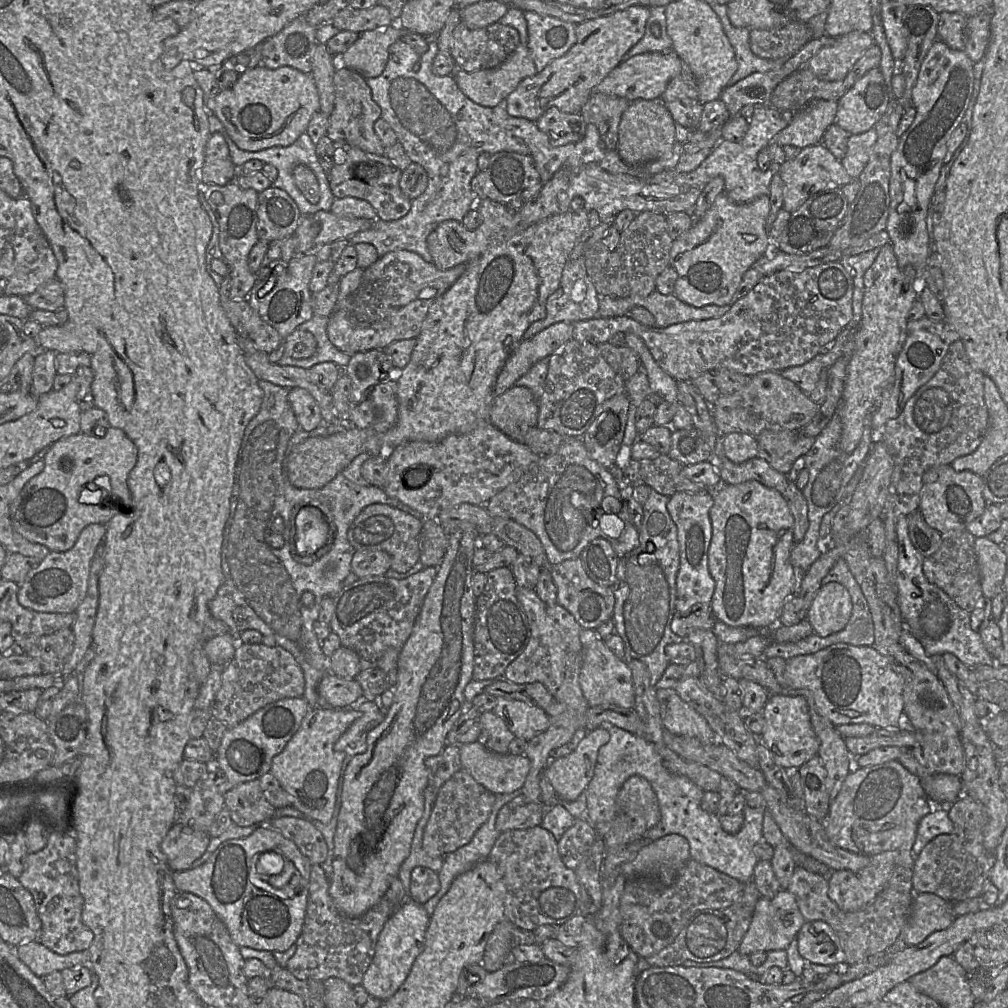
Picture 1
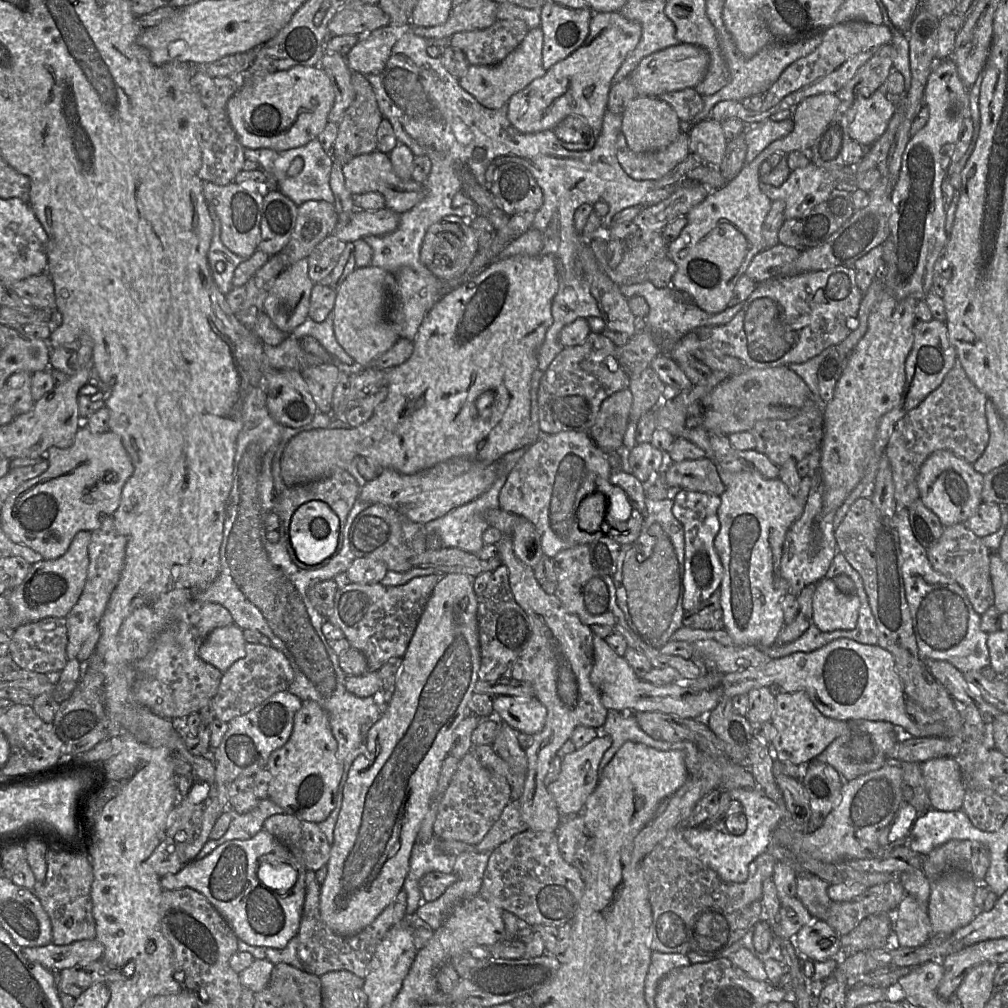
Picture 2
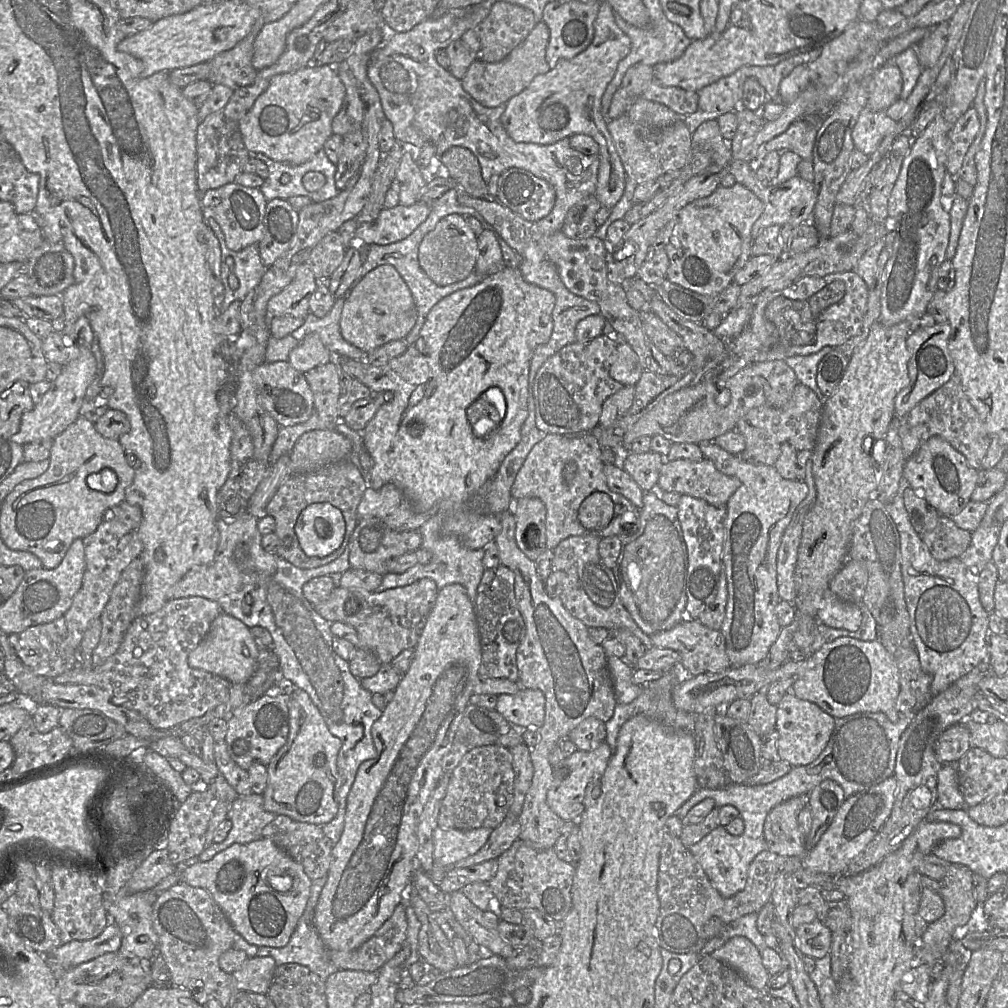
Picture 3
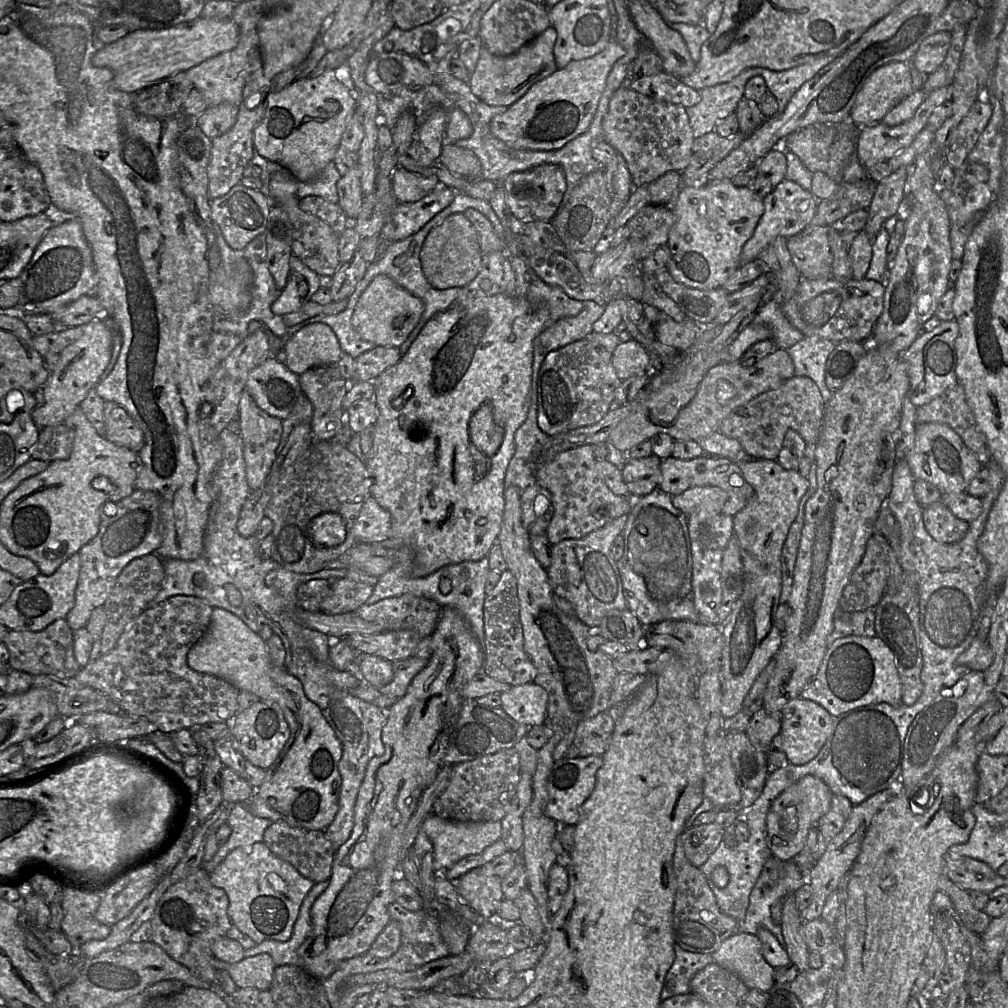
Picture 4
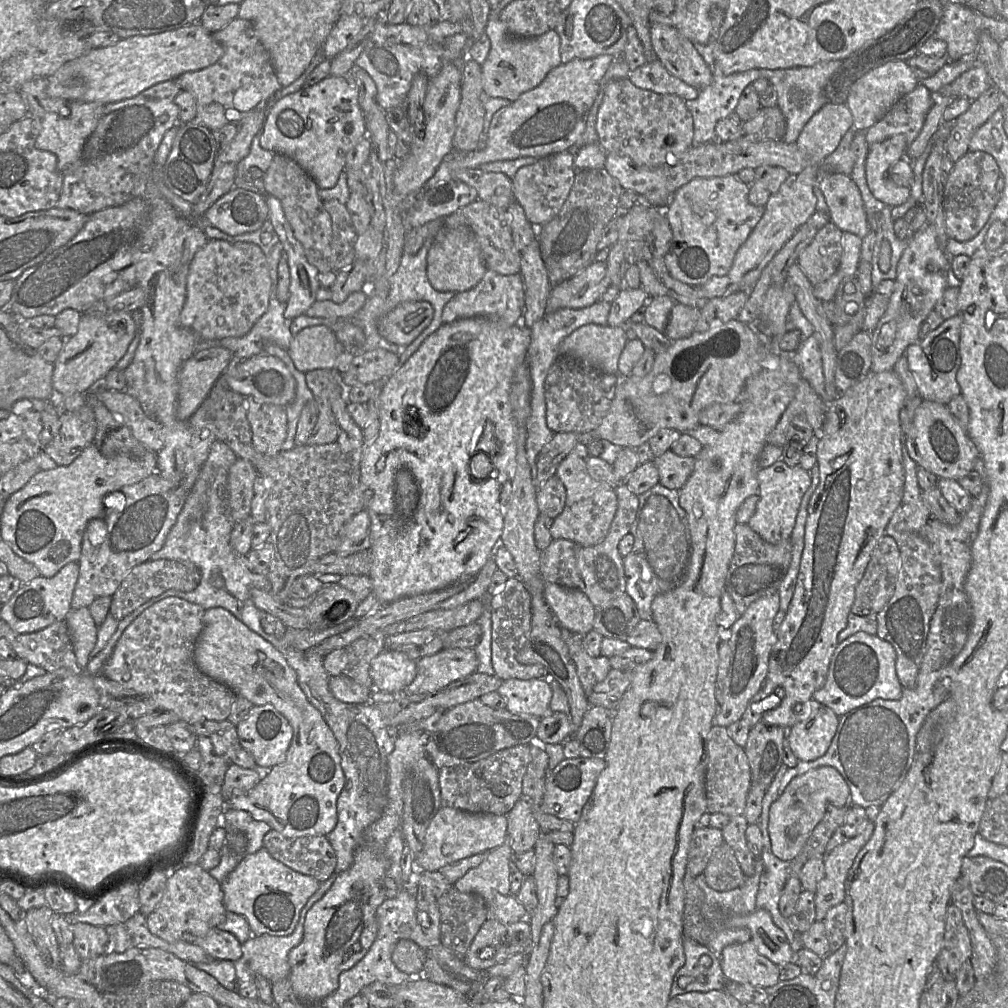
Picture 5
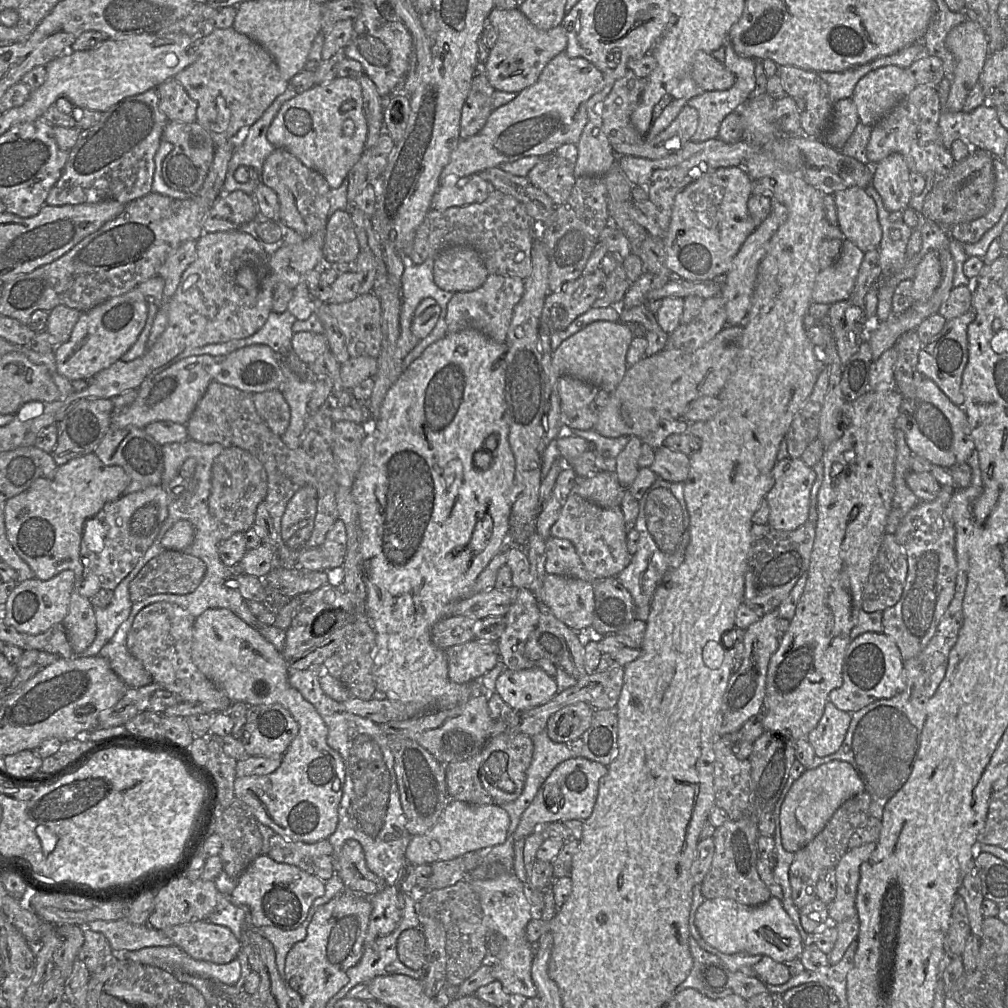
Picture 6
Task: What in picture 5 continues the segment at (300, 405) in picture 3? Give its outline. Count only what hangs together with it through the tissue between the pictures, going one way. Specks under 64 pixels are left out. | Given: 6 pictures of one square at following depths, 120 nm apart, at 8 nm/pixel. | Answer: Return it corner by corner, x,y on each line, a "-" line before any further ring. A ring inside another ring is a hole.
264,352
248,359
235,359
232,356
223,374
232,391
245,398
252,396
257,402
287,407
296,396
296,381
286,365
277,357

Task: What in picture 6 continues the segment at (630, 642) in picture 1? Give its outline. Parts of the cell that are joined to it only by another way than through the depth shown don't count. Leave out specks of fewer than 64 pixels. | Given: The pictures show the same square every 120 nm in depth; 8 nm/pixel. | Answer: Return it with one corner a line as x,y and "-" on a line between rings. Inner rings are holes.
658,478
639,500
639,513
635,521
640,536
638,549
629,565
617,575
618,581
633,598
637,620
648,620
655,590
665,574
684,560
690,541
690,520
683,490
684,483
671,483

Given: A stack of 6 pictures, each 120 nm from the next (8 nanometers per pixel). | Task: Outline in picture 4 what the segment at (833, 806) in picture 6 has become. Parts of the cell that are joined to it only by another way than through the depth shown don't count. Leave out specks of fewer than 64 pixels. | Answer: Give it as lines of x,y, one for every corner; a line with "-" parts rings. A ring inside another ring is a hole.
807,775
774,800
766,816
767,845
772,855
783,862
794,861
803,850
810,828
830,809
834,794
818,777

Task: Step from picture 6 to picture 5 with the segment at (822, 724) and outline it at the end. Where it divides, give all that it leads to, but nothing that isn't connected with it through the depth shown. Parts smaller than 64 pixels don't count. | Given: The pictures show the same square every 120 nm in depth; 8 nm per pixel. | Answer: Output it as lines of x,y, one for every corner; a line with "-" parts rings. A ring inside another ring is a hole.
811,699
794,707
796,723
786,729
786,739
799,761
823,756
836,733
839,716
826,705

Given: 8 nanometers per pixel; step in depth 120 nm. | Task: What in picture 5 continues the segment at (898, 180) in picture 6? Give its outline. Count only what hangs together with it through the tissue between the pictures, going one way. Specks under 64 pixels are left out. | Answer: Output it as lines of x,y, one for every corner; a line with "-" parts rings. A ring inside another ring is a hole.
903,134
869,146
865,166
868,186
874,197
890,208
904,204
911,195
910,188
897,185
890,175
891,167
904,158
907,147

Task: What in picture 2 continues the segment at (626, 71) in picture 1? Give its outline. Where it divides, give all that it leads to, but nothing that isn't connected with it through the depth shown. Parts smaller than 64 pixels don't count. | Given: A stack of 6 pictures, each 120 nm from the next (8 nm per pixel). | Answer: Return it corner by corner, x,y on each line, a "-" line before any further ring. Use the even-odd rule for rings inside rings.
679,43
643,58
628,78
638,96
659,97
667,92
695,88
705,77
708,64
709,54
704,48

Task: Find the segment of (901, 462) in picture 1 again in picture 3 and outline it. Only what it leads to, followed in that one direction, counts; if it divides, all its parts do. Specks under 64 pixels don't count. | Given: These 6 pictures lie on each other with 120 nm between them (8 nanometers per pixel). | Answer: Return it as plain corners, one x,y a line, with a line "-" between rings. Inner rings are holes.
954,373
947,383
900,419
898,434
903,454
907,460
917,452
925,441
933,436
939,436
960,452
968,464
977,471
981,470
982,461
991,443
984,424
963,391
961,379
957,373

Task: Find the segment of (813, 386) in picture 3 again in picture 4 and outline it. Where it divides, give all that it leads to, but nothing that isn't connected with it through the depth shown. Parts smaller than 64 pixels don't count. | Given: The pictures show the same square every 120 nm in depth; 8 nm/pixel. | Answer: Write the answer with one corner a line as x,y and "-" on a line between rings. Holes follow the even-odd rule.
809,336
787,349
794,363
795,375
812,379
825,402
828,402
833,395
825,383
825,369
828,356
836,344
828,339

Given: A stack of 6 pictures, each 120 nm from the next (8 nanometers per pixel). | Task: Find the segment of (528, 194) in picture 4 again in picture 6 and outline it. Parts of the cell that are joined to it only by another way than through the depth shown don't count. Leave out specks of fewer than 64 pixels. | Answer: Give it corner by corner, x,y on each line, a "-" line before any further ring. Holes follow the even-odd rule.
563,144
553,152
538,157
539,162
529,171
527,178
559,207
569,198
576,181
577,146

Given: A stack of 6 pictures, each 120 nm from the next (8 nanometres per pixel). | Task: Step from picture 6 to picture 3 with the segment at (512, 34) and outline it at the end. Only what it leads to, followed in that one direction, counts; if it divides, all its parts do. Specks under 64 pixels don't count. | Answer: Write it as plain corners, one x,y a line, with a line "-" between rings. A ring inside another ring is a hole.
543,21
537,23
526,39
504,60
495,63
475,60
461,79
463,89
485,107
494,108
507,103
513,96
523,91
535,76
550,70
546,61
549,38
550,30
546,23

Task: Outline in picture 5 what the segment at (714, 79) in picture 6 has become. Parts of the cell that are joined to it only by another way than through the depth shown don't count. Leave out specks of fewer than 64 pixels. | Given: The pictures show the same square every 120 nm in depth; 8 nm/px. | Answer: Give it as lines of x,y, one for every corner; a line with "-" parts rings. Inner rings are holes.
650,24
650,38
656,58
670,74
699,91
712,83
710,67
693,43
674,26

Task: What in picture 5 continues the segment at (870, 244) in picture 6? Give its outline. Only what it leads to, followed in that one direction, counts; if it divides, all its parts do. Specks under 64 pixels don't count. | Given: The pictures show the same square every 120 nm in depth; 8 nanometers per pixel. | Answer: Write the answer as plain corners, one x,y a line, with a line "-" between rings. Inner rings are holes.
822,173
817,186
824,194
831,222
842,232
853,233
862,239
871,231
864,201
857,184
851,176
843,173

